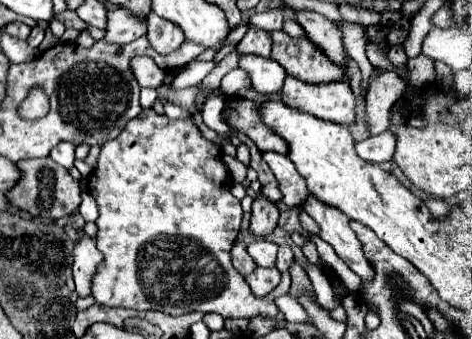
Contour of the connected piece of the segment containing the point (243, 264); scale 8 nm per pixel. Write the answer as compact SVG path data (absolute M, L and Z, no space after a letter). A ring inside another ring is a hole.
M236 243L236 245L232 247L232 265L234 265L234 269L236 269L242 277L250 275L250 273L256 269L256 263L252 261L252 257L248 255L248 251L246 251L246 247L244 247L242 243Z

